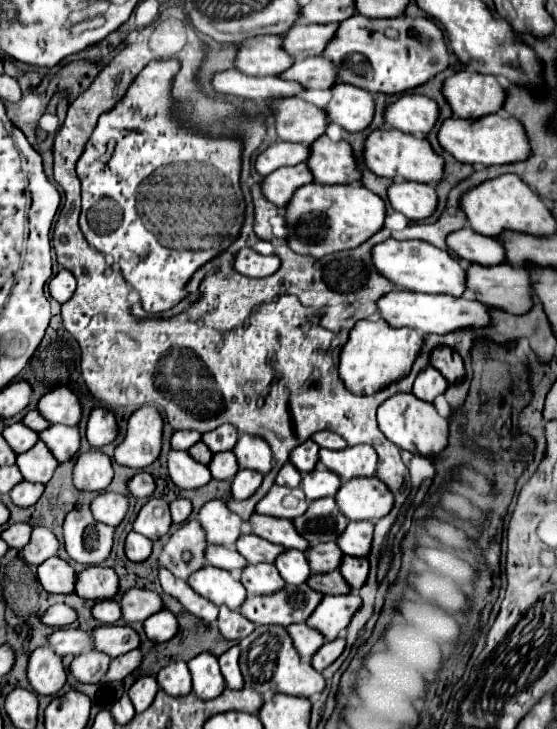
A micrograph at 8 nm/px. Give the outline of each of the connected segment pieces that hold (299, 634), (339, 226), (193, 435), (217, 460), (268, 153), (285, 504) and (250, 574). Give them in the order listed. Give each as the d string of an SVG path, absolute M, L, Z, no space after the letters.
M292 623L286 629L296 645L296 651L304 659L310 659L316 653L316 649L320 649L320 645L324 645L326 641L316 629L310 629L306 623Z
M308 183L302 185L302 189L296 189L288 205L284 207L284 217L286 217L286 227L288 227L288 237L286 243L288 247L298 253L298 255L310 255L314 259L332 255L342 249L352 249L364 243L368 237L372 237L384 223L384 201L366 189L364 185L320 185L320 183Z
M174 431L170 437L172 449L190 449L196 441L200 441L200 433L196 431Z
M226 451L226 453L216 453L208 463L208 469L214 479L232 479L238 471L238 463L234 453Z
M272 143L264 153L256 159L256 171L260 175L270 175L278 167L298 165L308 159L308 147L300 143Z
M272 485L266 497L260 499L256 505L256 513L272 515L272 517L286 517L286 519L294 519L306 509L308 505L300 487L288 489L280 485Z
M268 563L244 567L240 581L246 587L248 595L266 595L284 587L284 579L280 577L278 569Z

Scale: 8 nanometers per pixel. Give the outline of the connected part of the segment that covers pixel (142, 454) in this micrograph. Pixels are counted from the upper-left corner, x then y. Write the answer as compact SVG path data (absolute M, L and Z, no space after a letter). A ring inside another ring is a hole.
M144 405L128 417L124 439L116 445L114 459L120 465L142 469L150 465L162 445L162 417L156 407Z

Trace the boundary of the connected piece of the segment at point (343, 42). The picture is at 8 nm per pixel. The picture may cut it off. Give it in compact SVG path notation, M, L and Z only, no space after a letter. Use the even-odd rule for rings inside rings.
M352 15L338 25L338 31L328 41L322 55L334 63L342 83L362 87L370 93L404 93L448 67L444 33L428 17L370 19Z

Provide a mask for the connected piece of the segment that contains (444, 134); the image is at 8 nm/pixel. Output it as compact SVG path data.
M490 113L480 119L448 117L442 121L438 129L438 143L444 151L448 151L462 163L502 165L502 163L524 161L528 157L528 141L520 121L516 121L514 117L502 117L498 113Z

